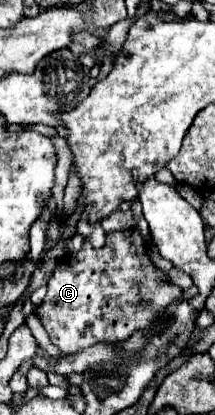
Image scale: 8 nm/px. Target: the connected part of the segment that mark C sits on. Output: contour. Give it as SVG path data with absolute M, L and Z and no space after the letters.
M134 227L108 233L108 243L102 249L94 249L88 241L84 241L82 249L70 255L70 261L60 261L52 273L52 278L47 282L46 296L35 311L52 343L62 353L67 354L92 347L94 343L114 343L128 339L136 329L150 327L152 319L156 319L158 313L170 303L178 301L180 295L182 289L170 285L164 279L164 271L156 269L150 263L144 239Z

